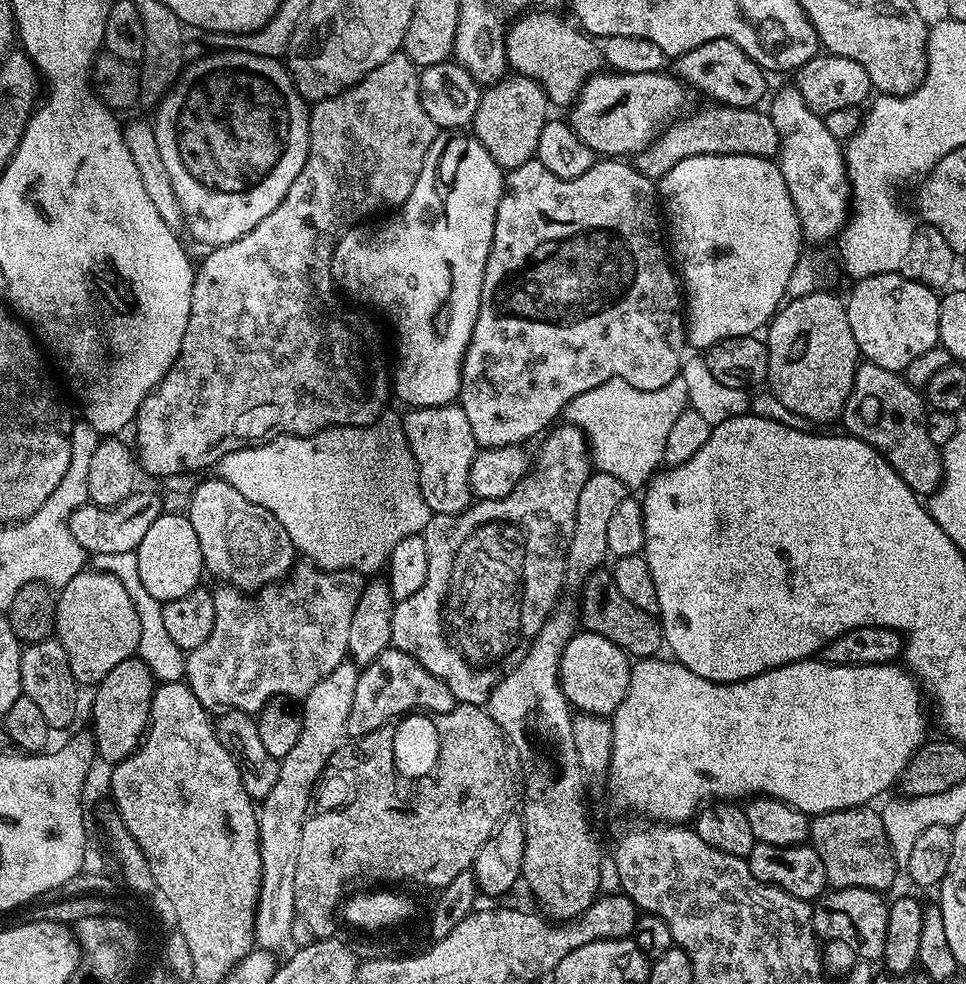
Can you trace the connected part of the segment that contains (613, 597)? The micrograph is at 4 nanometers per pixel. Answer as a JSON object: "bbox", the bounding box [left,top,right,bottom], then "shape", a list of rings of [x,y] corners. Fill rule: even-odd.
{"bbox":[578,570,664,660],"shape":[[[597,570],[583,581],[584,593],[578,599],[578,620],[587,631],[602,634],[602,638],[610,638],[614,646],[626,653],[629,658],[647,660],[655,657],[659,648],[664,644],[664,630],[660,627],[659,619],[646,610],[638,610],[634,602],[630,602],[614,586],[611,571]]]}

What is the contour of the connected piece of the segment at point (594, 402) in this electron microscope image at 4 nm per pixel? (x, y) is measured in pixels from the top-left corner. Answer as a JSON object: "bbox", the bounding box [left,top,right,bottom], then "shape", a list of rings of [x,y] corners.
{"bbox":[566,375,689,490],"shape":[[[678,375],[666,386],[662,386],[658,390],[638,390],[634,386],[630,386],[630,382],[625,380],[611,380],[610,382],[602,382],[602,386],[594,386],[594,390],[586,390],[586,394],[578,394],[578,398],[574,398],[568,404],[566,409],[567,423],[573,428],[579,428],[585,436],[588,437],[588,447],[595,471],[605,472],[606,474],[614,474],[614,478],[618,478],[618,482],[622,482],[624,487],[629,490],[635,488],[643,489],[648,481],[656,475],[658,469],[664,464],[664,451],[666,450],[666,438],[670,435],[670,429],[674,426],[674,422],[678,419],[678,414],[682,414],[685,408],[689,407],[686,381],[682,375]]]}

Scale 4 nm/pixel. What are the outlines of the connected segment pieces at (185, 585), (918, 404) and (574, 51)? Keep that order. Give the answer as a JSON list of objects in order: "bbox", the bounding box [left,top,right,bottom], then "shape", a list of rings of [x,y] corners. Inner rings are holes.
[{"bbox":[134,511,206,602],"shape":[[[165,511],[159,518],[157,518],[154,522],[154,526],[150,526],[150,530],[146,530],[146,535],[142,537],[142,542],[136,547],[134,559],[136,559],[136,576],[140,579],[140,584],[144,587],[145,594],[153,596],[157,602],[182,598],[182,594],[190,594],[190,590],[194,590],[201,583],[200,575],[205,575],[206,572],[204,559],[202,558],[202,546],[198,546],[198,534],[194,534],[194,526],[189,522],[187,515],[180,514],[180,516],[175,516],[174,513],[168,511]]]},{"bbox":[842,362,944,498],"shape":[[[862,362],[856,367],[854,386],[842,417],[842,424],[848,427],[845,428],[847,435],[856,436],[876,449],[898,474],[898,478],[902,478],[902,482],[906,482],[906,486],[910,486],[910,490],[921,498],[927,498],[933,492],[937,492],[944,477],[944,457],[938,445],[930,442],[930,434],[926,434],[927,421],[925,397],[917,389],[909,386],[901,373],[891,372],[882,366],[874,366],[867,362]]]},{"bbox":[505,10,602,106],"shape":[[[528,10],[507,25],[505,46],[513,73],[539,80],[553,105],[571,106],[580,99],[582,86],[602,68],[600,45],[575,23],[563,20],[556,10]]]}]

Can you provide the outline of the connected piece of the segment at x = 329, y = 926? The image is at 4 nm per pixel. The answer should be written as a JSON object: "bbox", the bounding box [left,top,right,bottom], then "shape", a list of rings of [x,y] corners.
{"bbox":[294,703,522,938],"shape":[[[457,703],[454,710],[435,713],[433,719],[438,736],[440,736],[440,770],[438,770],[438,776],[432,780],[432,789],[429,790],[427,795],[411,797],[398,792],[397,787],[394,785],[394,777],[392,777],[392,760],[388,760],[388,744],[392,741],[393,729],[390,727],[387,732],[384,732],[379,728],[374,730],[376,736],[370,733],[359,737],[364,741],[364,744],[361,744],[358,739],[356,740],[356,743],[360,746],[360,752],[364,752],[364,756],[360,756],[360,764],[344,764],[344,768],[348,768],[348,774],[338,779],[340,792],[344,795],[344,805],[340,809],[332,808],[329,812],[320,812],[317,816],[312,814],[305,819],[304,829],[302,830],[302,842],[298,842],[298,870],[294,873],[294,898],[296,899],[297,913],[302,914],[302,924],[304,920],[305,926],[313,932],[311,934],[313,937],[328,938],[335,933],[332,931],[336,928],[338,909],[346,896],[344,883],[347,880],[360,880],[365,876],[368,880],[409,880],[412,884],[425,884],[426,887],[433,888],[433,890],[444,888],[457,874],[462,874],[471,869],[473,862],[476,860],[478,850],[482,850],[485,842],[499,829],[504,817],[517,807],[518,801],[522,796],[520,758],[516,755],[512,745],[508,743],[508,739],[504,737],[504,732],[498,726],[498,722],[494,722],[494,718],[488,713],[487,707],[478,704]]]}

